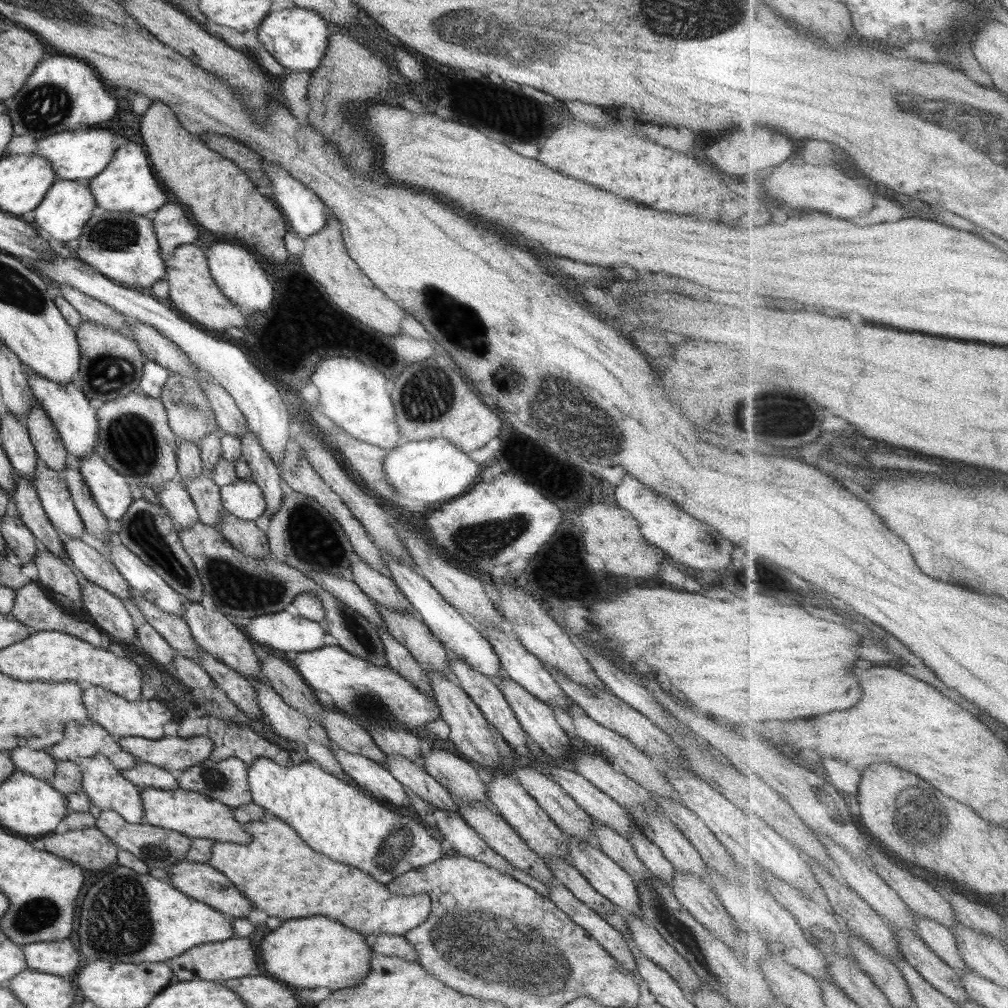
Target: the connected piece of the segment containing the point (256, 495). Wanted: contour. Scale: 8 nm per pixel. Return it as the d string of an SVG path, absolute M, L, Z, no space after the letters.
M238 479L219 487L221 504L239 519L255 521L266 510L262 488L253 479Z

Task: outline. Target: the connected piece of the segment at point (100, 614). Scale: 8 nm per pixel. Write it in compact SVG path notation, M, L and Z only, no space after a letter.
M78 570L76 576L82 588L83 610L87 612L88 619L120 642L136 642L132 617L124 607L122 599L108 592L104 587L86 580Z

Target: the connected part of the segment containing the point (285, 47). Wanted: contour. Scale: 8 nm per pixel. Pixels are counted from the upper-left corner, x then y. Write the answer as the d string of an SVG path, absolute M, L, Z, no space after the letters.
M294 7L266 16L258 28L257 38L282 66L296 72L313 71L320 66L332 31L333 27L318 12Z

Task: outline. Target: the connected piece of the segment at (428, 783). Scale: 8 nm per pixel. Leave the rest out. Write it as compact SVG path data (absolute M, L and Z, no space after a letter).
M387 756L385 764L406 790L414 792L415 795L440 810L458 813L460 806L458 806L456 798L427 771L402 756Z

